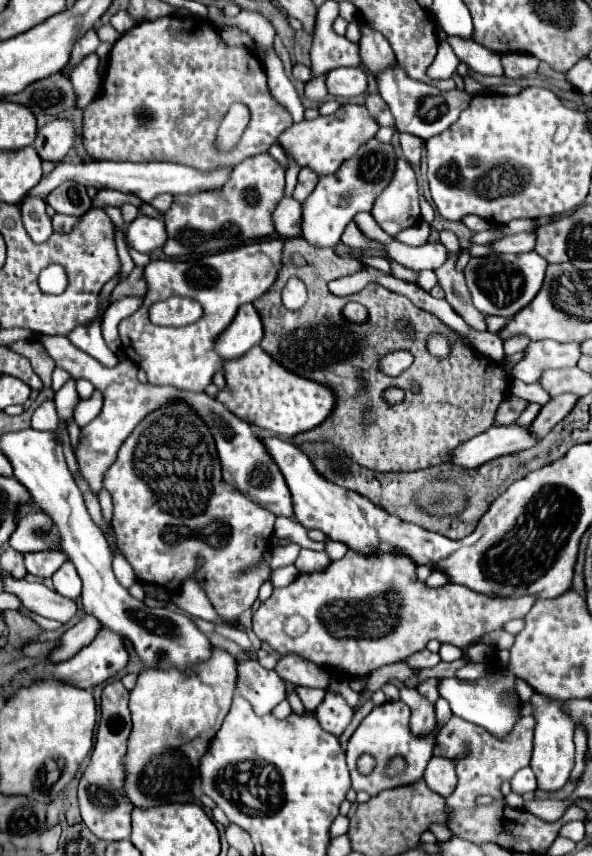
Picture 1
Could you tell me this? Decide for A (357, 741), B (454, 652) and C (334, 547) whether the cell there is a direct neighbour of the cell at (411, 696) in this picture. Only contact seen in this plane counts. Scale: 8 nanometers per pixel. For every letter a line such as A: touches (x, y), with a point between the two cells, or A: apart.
A: touches (409, 721)
B: apart
C: apart

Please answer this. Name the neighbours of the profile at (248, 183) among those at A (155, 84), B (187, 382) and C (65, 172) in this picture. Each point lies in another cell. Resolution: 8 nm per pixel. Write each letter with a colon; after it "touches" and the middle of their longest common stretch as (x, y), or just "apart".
A: touches (250, 156)
B: touches (236, 247)
C: touches (209, 190)

